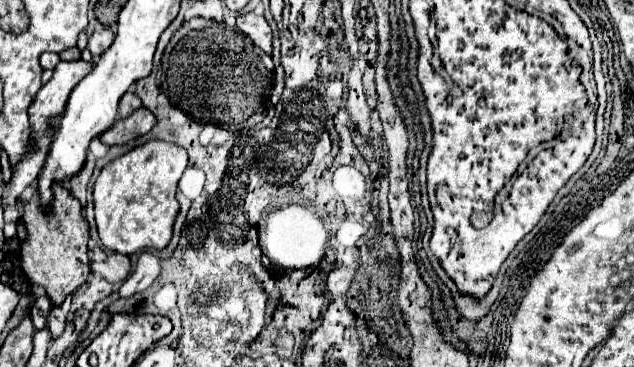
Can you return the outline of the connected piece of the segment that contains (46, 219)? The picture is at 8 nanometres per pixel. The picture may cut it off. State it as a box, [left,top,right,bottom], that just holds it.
[21,188,89,306]

